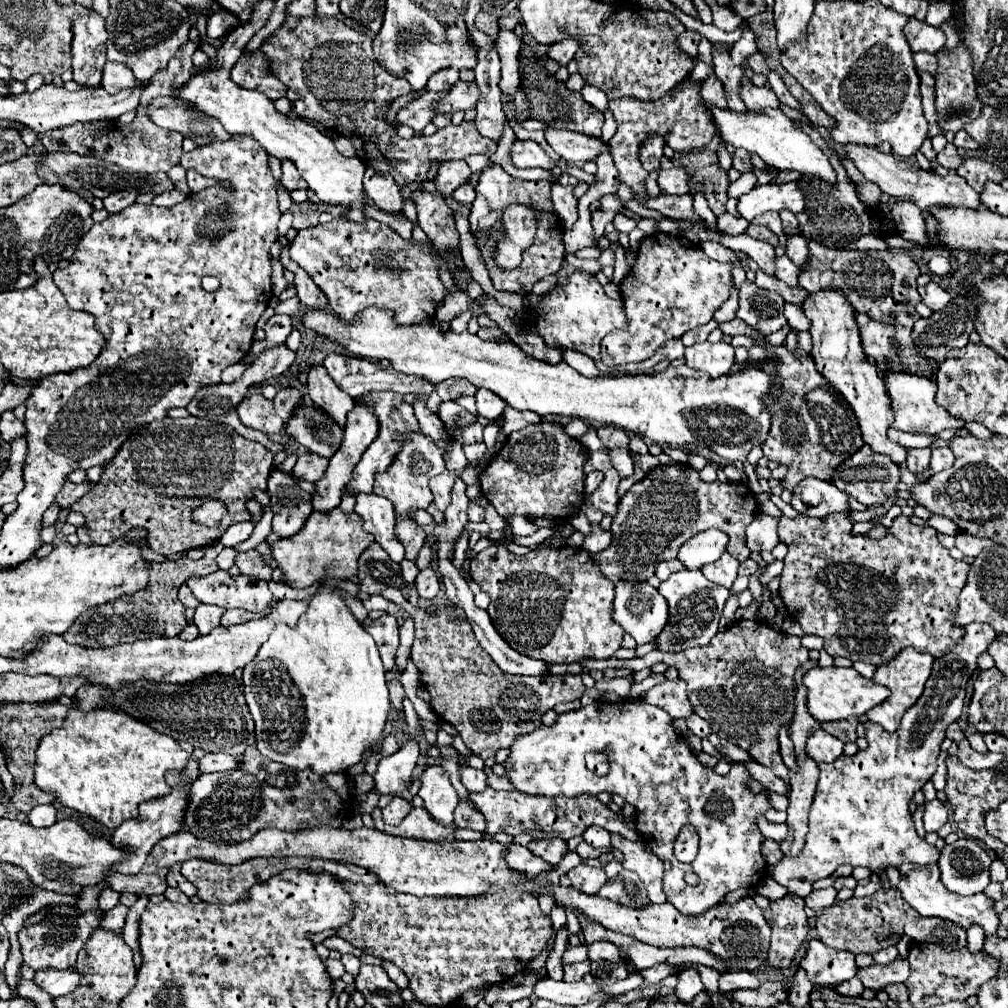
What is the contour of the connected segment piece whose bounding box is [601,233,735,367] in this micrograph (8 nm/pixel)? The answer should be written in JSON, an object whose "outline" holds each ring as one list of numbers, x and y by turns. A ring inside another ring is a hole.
{"outline":[[669,233,645,237,631,271,619,285,629,325,603,337,601,361,607,367,645,361,655,355,661,343,679,339,683,333,711,321,713,313,729,299,733,267,709,259,699,245,685,237]]}

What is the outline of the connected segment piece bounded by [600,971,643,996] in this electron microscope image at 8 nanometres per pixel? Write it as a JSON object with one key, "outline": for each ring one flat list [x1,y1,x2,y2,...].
{"outline":[[633,971,633,973,629,973,629,977,626,977,623,980,619,980,610,986,601,986,600,990,608,995,617,996,622,995,633,989,637,989,637,987,639,987,641,983,643,983,641,975]]}

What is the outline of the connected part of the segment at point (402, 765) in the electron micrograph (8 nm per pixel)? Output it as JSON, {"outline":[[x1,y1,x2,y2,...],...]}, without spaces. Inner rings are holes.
{"outline":[[407,697,403,699,403,709,407,715,409,739,397,753,379,759,377,771,373,775,373,783,375,783,373,791,377,791,379,795,387,795,387,793,401,795,411,783,411,773,419,757,419,745,417,745,417,737,421,735,419,717]]}

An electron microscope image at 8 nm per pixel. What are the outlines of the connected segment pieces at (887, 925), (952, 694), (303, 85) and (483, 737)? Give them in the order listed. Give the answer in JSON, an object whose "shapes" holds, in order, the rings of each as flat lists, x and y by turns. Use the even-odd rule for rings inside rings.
{"shapes":[[[879,889,871,897,851,897,843,903,835,903,833,907,821,911,817,915,817,939,827,947,851,951,853,955,867,953,873,955,889,945,895,945,903,935,905,925,905,901,897,889]],[[969,623,965,637,941,659,935,659,931,677,921,699,903,715,895,733,887,733,877,723,867,721,869,747,853,757,841,755,835,763,819,765,819,783,809,811,809,833,799,859,782,859,773,867,773,879,787,887,791,895,806,897,817,879,831,877,843,863,877,871,883,865,899,867,905,861,917,865,937,863,939,853,915,831,909,817,913,793,921,789,937,769,937,757,947,727,963,713,967,681,977,669,979,653,995,641,995,631,987,623]],[[289,15,285,23,263,43,261,51,269,55,269,61,273,63,273,73,287,85,287,97,291,101,291,109,297,117,317,121,325,125,327,129,335,131,341,137,347,137,351,141,357,141,357,157,363,159,365,165,373,165,375,171,383,171,393,175,393,179,399,185,409,183,425,183,429,181,429,167,433,161,445,163,449,159,465,159,467,155,493,155,497,151,497,143,491,139,485,139,479,135,475,123,463,121,461,125,447,125,445,129,439,129,431,137,411,137,401,139,397,135,397,129,387,123,387,107,393,99,401,95,411,93,411,85,405,79,393,77,387,73,375,59,371,49,373,39,365,33,359,33,345,25,343,21,335,17,293,17]],[[387,587,381,596,401,607,411,614,415,621,415,641,411,649,411,659,417,665,421,673,421,683,431,695,431,707,437,713,441,721,447,721,455,725,459,731,463,743,481,759,493,757,499,749,507,749,513,745,513,739,521,733,529,733,541,725,541,717,545,711,553,709,557,703,581,699,585,685,581,683,581,675,537,675,537,677,525,677,525,675,509,675,501,671,489,653,485,649,479,649,479,643,473,635,473,629,469,627,469,621,465,619,465,611,453,607,453,605,439,605,437,615,427,615,425,609,414,607,405,598,401,589]]]}

